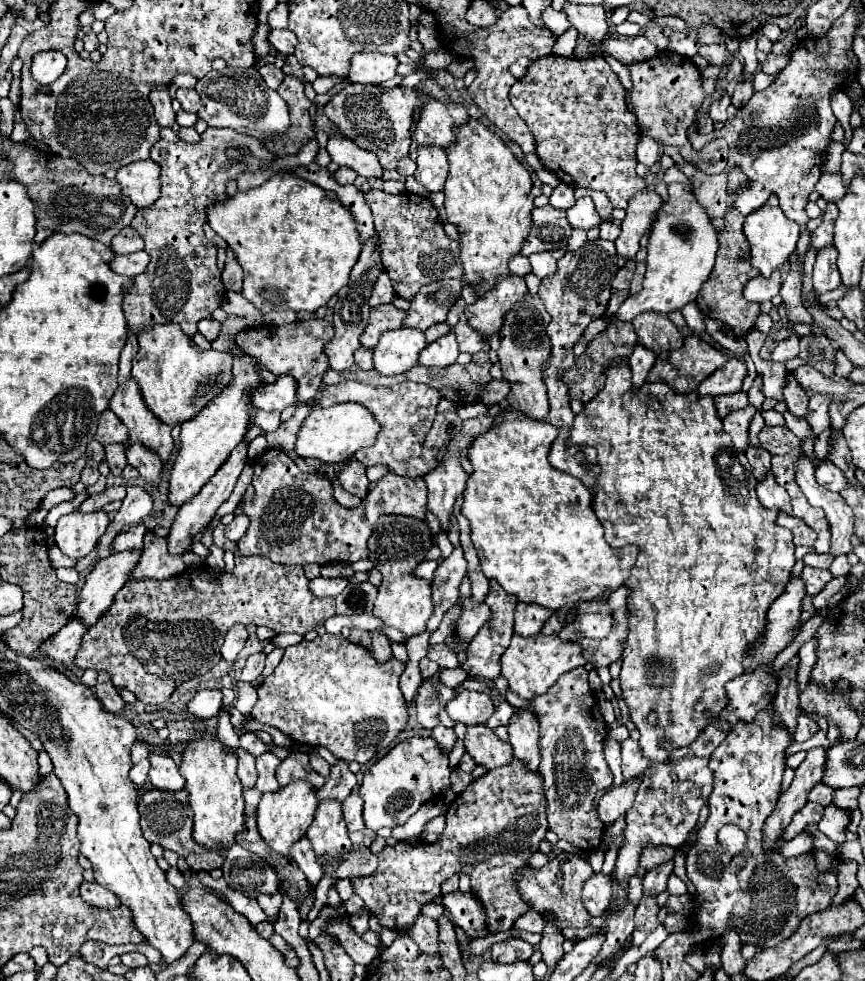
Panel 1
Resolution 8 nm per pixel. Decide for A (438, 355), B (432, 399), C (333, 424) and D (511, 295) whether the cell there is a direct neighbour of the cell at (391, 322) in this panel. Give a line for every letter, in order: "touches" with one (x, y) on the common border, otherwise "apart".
A: apart
B: apart
C: apart
D: apart

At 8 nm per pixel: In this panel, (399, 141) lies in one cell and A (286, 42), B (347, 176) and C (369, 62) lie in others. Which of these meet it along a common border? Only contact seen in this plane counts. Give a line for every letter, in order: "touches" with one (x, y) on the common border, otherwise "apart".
A: apart
B: apart
C: touches (364, 83)

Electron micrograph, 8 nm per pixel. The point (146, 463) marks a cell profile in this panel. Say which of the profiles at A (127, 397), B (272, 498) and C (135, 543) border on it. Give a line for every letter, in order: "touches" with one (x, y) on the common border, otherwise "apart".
A: touches (148, 447)
B: apart
C: apart

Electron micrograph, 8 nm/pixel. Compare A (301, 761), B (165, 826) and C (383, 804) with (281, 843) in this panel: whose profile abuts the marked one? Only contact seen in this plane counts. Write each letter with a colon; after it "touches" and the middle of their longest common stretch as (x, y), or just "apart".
A: touches (300, 779)
B: apart
C: apart

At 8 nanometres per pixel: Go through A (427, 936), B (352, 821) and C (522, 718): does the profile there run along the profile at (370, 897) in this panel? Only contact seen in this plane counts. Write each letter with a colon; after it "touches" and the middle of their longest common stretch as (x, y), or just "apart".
A: touches (413, 924)
B: apart
C: touches (525, 765)

